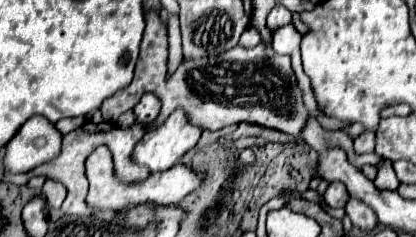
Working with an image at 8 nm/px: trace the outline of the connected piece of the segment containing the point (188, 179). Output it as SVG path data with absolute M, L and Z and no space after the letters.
M100 146L98 150L94 150L90 154L90 158L86 160L86 174L90 180L90 192L86 196L86 204L94 210L106 212L106 210L128 210L140 204L154 204L154 206L162 206L162 204L178 204L186 194L190 194L194 188L198 188L198 184L202 182L202 174L192 172L190 166L184 164L176 164L166 172L154 172L150 174L146 180L142 182L134 182L134 184L126 184L122 180L116 178L116 170L114 170L114 160L112 154L106 146Z

